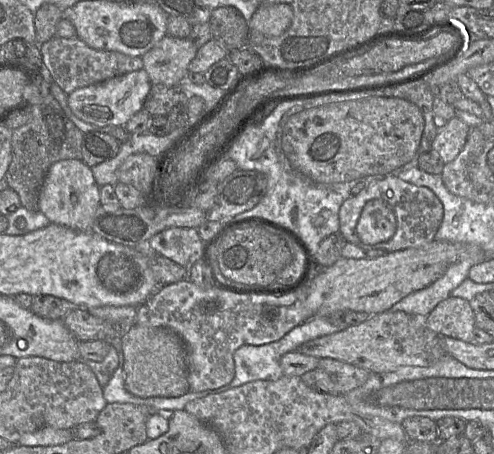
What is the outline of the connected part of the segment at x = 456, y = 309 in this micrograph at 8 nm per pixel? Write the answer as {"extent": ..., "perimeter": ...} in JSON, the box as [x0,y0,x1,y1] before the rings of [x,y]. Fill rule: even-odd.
{"extent":[426,295,476,342],"perimeter":[[[450,295],[427,315],[426,326],[442,337],[473,342],[476,321],[470,301]]]}

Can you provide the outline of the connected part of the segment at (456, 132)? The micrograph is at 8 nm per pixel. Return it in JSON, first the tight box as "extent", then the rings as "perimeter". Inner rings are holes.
{"extent":[432,117,471,163],"perimeter":[[[453,117],[445,126],[438,128],[432,151],[446,163],[453,161],[464,148],[471,127],[458,117]]]}

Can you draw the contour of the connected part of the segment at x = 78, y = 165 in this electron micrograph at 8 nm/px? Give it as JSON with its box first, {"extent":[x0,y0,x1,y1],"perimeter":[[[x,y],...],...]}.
{"extent":[38,160,100,231],"perimeter":[[[61,160],[48,170],[38,196],[38,209],[50,221],[70,229],[90,231],[97,208],[100,205],[99,186],[91,168],[82,160]]]}

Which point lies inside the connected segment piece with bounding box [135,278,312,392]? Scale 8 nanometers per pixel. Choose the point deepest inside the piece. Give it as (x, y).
(213, 322)

